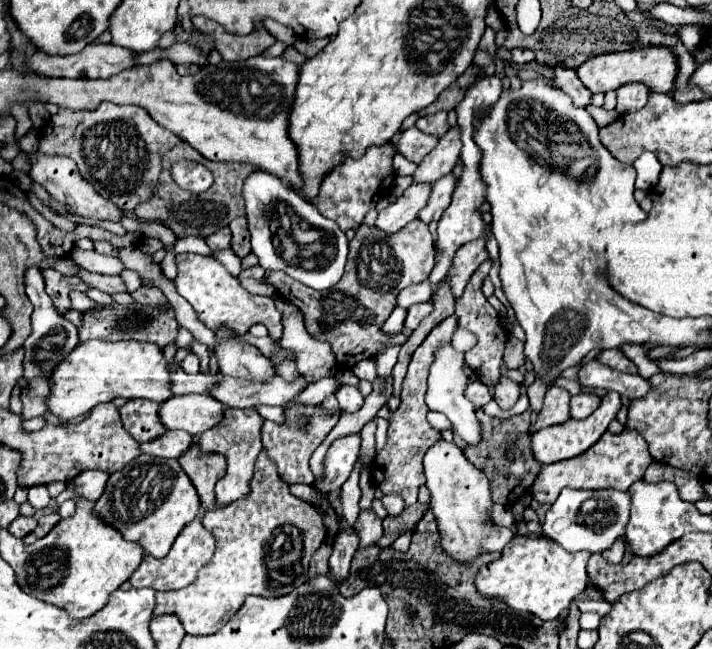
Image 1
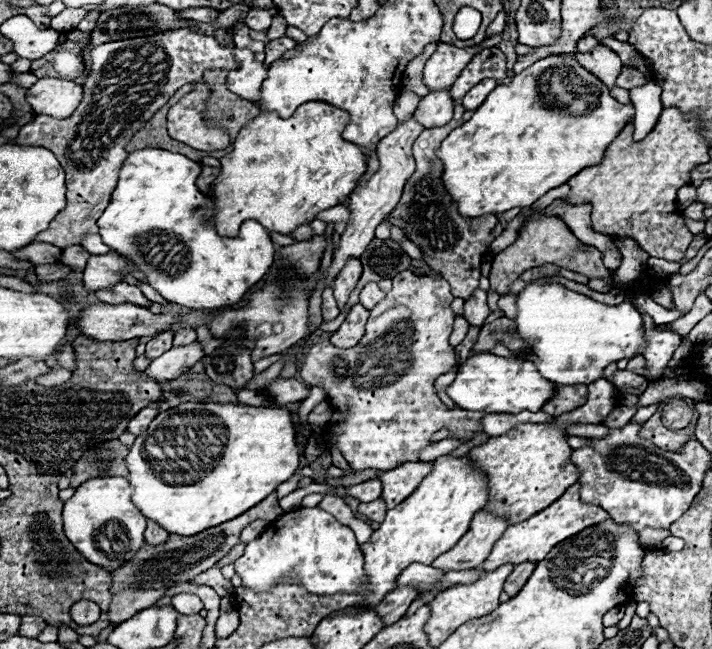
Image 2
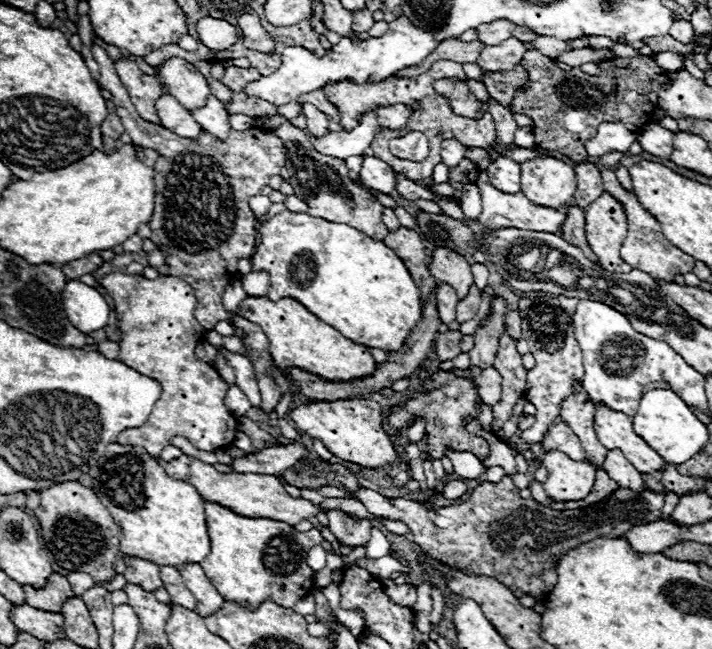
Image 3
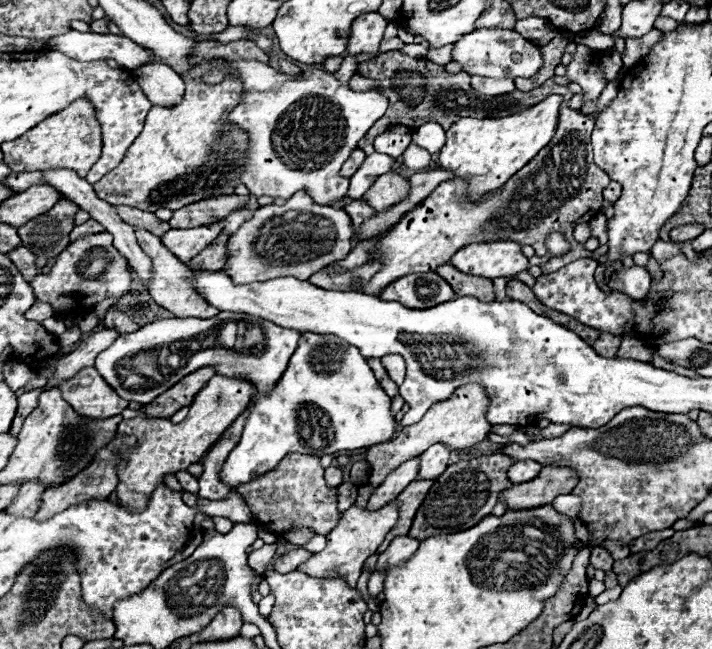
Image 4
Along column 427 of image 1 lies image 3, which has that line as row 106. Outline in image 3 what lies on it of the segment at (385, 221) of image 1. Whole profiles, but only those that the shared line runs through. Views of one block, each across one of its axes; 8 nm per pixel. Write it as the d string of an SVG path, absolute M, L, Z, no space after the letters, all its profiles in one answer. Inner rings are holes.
M170 58L160 70L156 70L162 82L170 88L170 94L186 108L186 110L198 110L206 104L210 92L210 86L206 78L194 68L194 64L182 60L182 58Z

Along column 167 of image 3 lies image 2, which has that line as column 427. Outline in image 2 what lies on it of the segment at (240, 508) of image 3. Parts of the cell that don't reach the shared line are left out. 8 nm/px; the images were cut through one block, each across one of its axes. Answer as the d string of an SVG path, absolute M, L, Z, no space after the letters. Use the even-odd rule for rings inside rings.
M404 462L394 470L382 472L378 478L384 484L382 498L386 506L388 508L398 506L404 498L408 498L408 494L416 490L416 486L420 484L420 478L424 478L428 470L432 470L432 462Z

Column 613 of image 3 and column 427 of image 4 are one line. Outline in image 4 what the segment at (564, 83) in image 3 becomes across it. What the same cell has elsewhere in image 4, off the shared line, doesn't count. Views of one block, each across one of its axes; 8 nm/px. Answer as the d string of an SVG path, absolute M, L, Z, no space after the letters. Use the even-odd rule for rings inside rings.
M384 52L368 62L358 64L358 74L364 74L366 78L372 78L374 82L378 82L376 90L380 90L380 94L384 94L390 102L386 114L358 142L358 148L362 148L366 154L374 152L374 146L372 146L374 138L390 126L402 124L408 128L418 128L424 122L438 122L438 124L442 124L444 130L448 130L448 126L452 126L452 122L456 122L464 116L498 118L498 116L512 114L514 110L520 110L520 106L522 108L532 106L532 104L544 100L548 94L560 94L560 96L564 96L564 100L570 100L570 96L572 96L564 86L554 84L554 80L546 80L540 88L534 88L530 92L514 90L514 92L500 94L500 96L484 96L470 88L471 76L468 76L466 72L446 74L442 66L432 64L426 58L410 58L400 52Z

